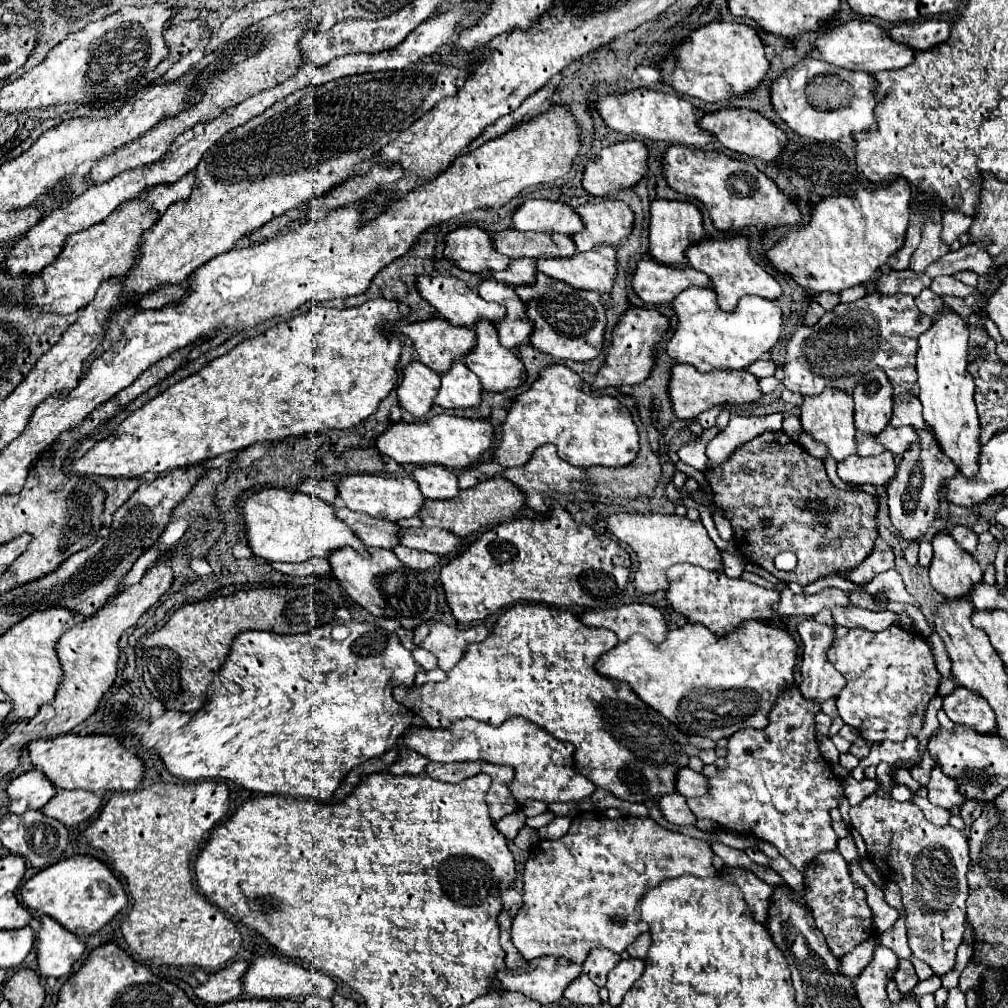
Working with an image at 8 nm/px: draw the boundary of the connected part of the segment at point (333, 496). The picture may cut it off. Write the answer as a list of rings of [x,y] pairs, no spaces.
[[[307,479],[299,489],[305,491],[305,493],[311,493],[311,495],[317,497],[317,499],[327,501],[327,503],[339,501],[337,485],[335,485],[333,481],[313,481],[313,479]]]

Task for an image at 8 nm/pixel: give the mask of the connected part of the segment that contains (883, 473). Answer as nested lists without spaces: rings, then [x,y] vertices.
[[[885,451],[877,457],[859,457],[859,455],[851,455],[845,461],[837,463],[837,473],[845,483],[855,483],[855,485],[887,485],[895,473],[897,473],[897,465],[895,465],[895,457],[893,453]]]

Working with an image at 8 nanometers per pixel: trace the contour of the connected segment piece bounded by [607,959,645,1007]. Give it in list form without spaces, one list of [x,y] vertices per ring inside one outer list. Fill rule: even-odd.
[[[627,959],[615,965],[615,969],[609,971],[607,977],[607,989],[609,989],[609,1003],[611,1007],[617,1007],[623,999],[623,995],[633,987],[633,983],[643,975],[645,961],[643,959]]]

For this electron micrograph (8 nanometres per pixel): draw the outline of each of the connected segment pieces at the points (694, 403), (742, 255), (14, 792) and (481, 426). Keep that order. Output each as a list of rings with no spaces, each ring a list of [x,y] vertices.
[[[681,363],[673,365],[669,393],[673,401],[673,411],[679,419],[697,419],[701,413],[717,405],[747,405],[763,397],[761,387],[759,387],[759,377],[755,377],[747,369],[739,369],[739,371],[715,369],[709,373],[701,373],[693,365],[681,365]]]
[[[735,235],[731,239],[713,239],[707,237],[693,247],[687,249],[687,259],[691,267],[697,271],[703,271],[713,281],[713,289],[719,297],[719,307],[725,311],[733,311],[741,297],[745,295],[757,295],[765,299],[779,299],[783,295],[781,285],[771,277],[765,269],[761,269],[749,255],[749,241],[743,235]]]
[[[33,769],[29,773],[19,775],[7,787],[9,793],[9,811],[11,813],[25,813],[29,809],[43,809],[49,799],[55,797],[55,785],[47,783],[47,779]]]
[[[437,415],[429,421],[419,423],[393,423],[377,441],[377,449],[395,459],[397,463],[411,465],[443,465],[453,471],[469,469],[473,463],[481,461],[483,453],[495,449],[495,427],[489,421],[463,419],[451,415]]]

